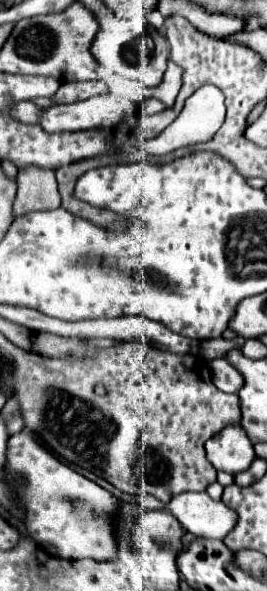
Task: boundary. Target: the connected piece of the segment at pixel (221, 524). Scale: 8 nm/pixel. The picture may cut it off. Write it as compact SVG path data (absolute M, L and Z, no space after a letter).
M144 492L135 496L136 504L148 510L168 508L172 516L194 536L224 538L236 524L236 514L224 504L214 502L206 492L184 492L162 504Z

